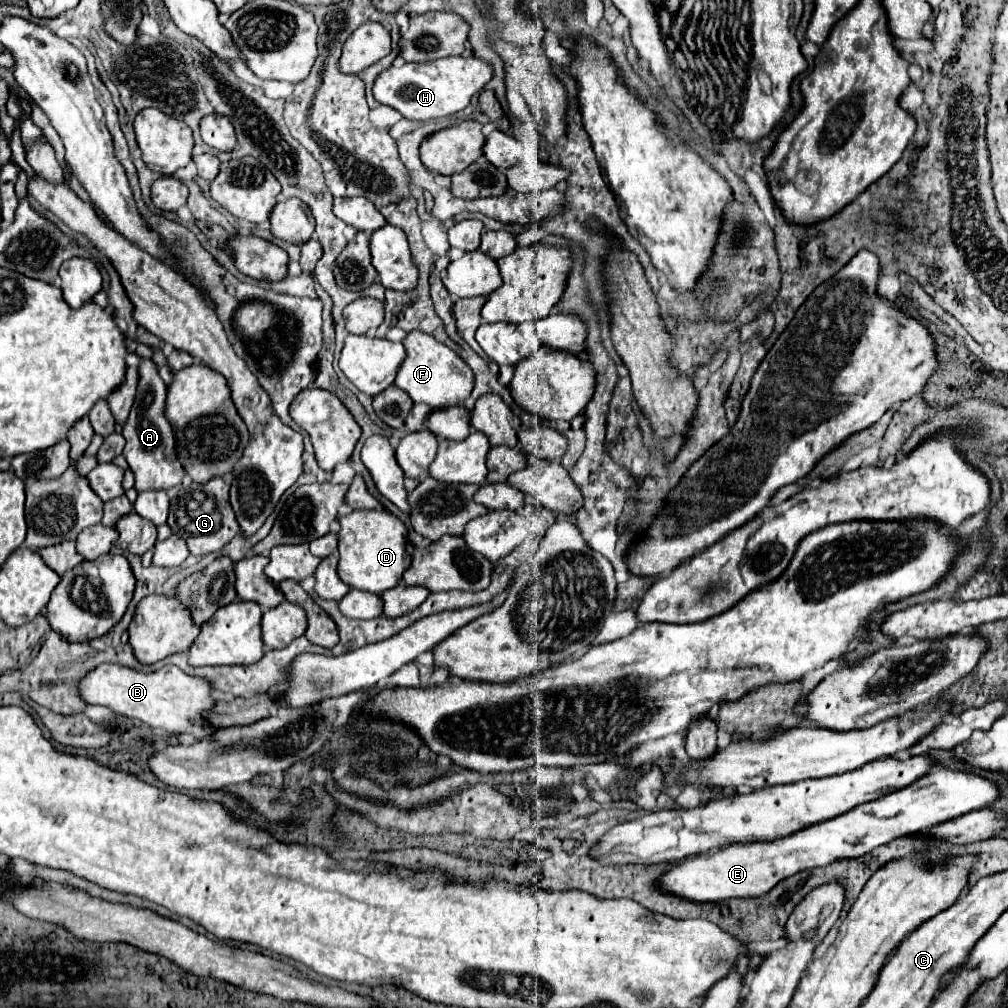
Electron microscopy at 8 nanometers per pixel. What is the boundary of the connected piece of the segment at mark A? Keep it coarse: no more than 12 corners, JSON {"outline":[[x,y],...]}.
{"outline":[[141,358],[123,456],[135,490],[169,490],[185,470],[165,418],[167,386]]}

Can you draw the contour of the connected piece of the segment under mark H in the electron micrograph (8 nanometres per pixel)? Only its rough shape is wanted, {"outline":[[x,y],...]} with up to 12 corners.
{"outline":[[475,56],[383,70],[379,104],[407,120],[455,114],[493,78]]}

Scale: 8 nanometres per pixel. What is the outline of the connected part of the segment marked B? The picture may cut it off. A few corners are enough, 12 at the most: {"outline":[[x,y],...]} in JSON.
{"outline":[[101,664],[79,682],[87,704],[165,734],[205,738],[211,686],[177,666]]}

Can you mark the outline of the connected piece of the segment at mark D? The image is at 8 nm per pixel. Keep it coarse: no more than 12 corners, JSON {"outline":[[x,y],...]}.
{"outline":[[387,510],[339,518],[339,578],[381,594],[411,566]]}

